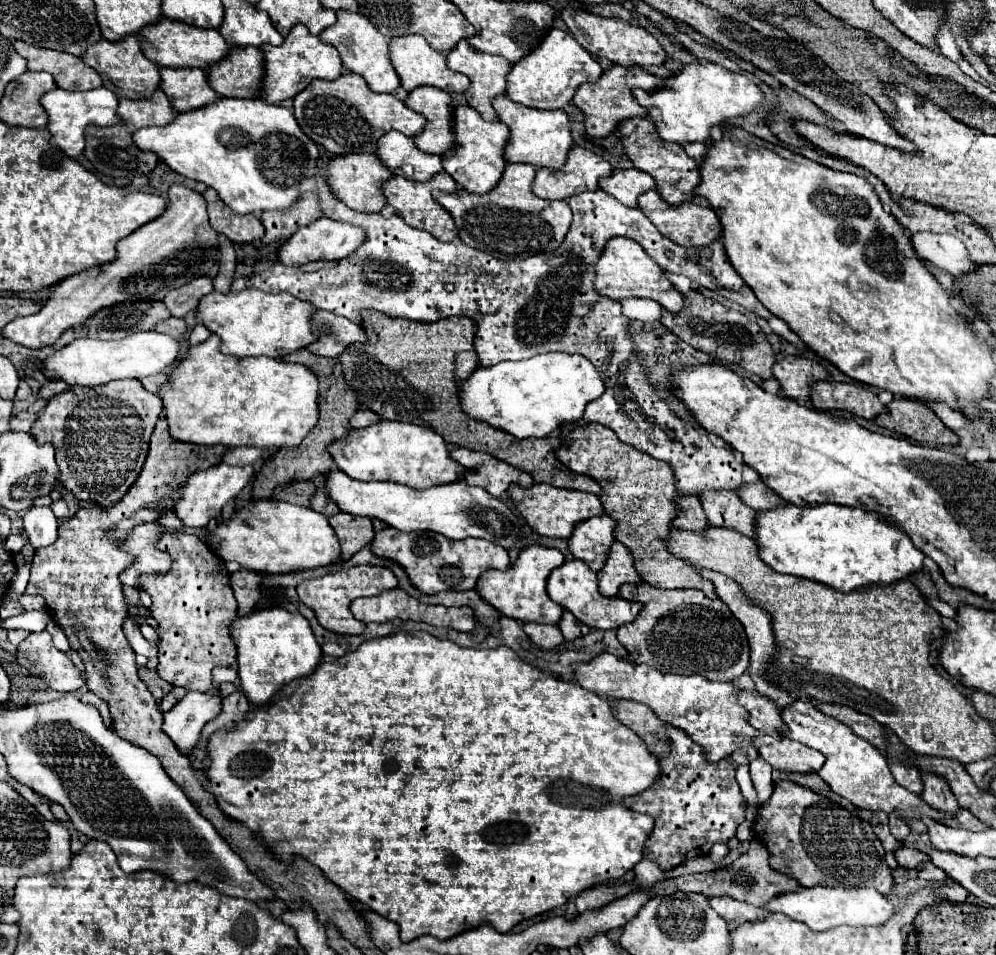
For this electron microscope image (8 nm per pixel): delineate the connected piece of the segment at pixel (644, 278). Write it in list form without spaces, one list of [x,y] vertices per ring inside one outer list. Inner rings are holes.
[[[625,237],[611,239],[605,245],[605,251],[601,253],[601,259],[595,265],[595,271],[597,271],[595,289],[601,295],[607,295],[609,299],[621,301],[621,299],[629,299],[629,297],[645,297],[645,299],[657,301],[661,307],[665,307],[671,313],[679,313],[685,307],[683,295],[667,279],[667,275],[661,269],[661,265],[657,265],[645,253],[645,249],[633,239],[625,239]]]

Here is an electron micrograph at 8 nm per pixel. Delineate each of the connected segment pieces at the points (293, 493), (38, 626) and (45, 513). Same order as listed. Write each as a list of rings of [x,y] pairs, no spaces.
[[[295,481],[295,483],[289,483],[289,485],[277,487],[275,489],[275,499],[287,501],[287,503],[293,503],[293,505],[309,507],[313,493],[315,493],[315,483],[313,481]]]
[[[29,611],[15,615],[11,619],[3,621],[5,629],[27,629],[27,631],[43,631],[49,623],[49,613],[39,613],[39,611]]]
[[[31,507],[23,515],[23,527],[33,547],[47,547],[57,539],[57,517],[51,507]]]

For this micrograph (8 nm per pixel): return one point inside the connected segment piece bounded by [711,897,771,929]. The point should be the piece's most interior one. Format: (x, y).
(736, 912)

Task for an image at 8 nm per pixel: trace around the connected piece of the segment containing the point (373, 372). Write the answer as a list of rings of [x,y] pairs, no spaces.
[[[367,311],[367,313],[363,313],[361,325],[363,325],[363,329],[367,329],[369,343],[351,345],[339,355],[339,361],[343,365],[343,373],[347,377],[347,383],[359,391],[357,397],[359,397],[361,405],[365,405],[367,409],[373,409],[383,419],[423,425],[423,427],[429,427],[429,429],[437,431],[447,443],[489,453],[489,455],[493,455],[493,457],[497,457],[497,459],[501,459],[509,465],[515,465],[521,471],[527,471],[535,479],[535,483],[549,483],[549,485],[555,485],[555,487],[577,489],[577,491],[595,493],[595,495],[601,493],[601,487],[595,479],[591,479],[589,475],[579,475],[579,473],[569,471],[555,457],[555,451],[557,451],[559,443],[563,441],[561,437],[549,435],[549,437],[543,437],[543,439],[521,439],[519,441],[511,433],[495,429],[495,427],[487,425],[485,421],[477,421],[461,409],[459,385],[465,379],[469,379],[469,375],[479,367],[479,357],[473,349],[473,337],[477,333],[477,323],[473,319],[469,319],[469,317],[447,317],[447,319],[441,319],[437,323],[417,323],[417,321],[409,321],[409,319],[395,319],[395,317],[375,313],[375,311]]]

